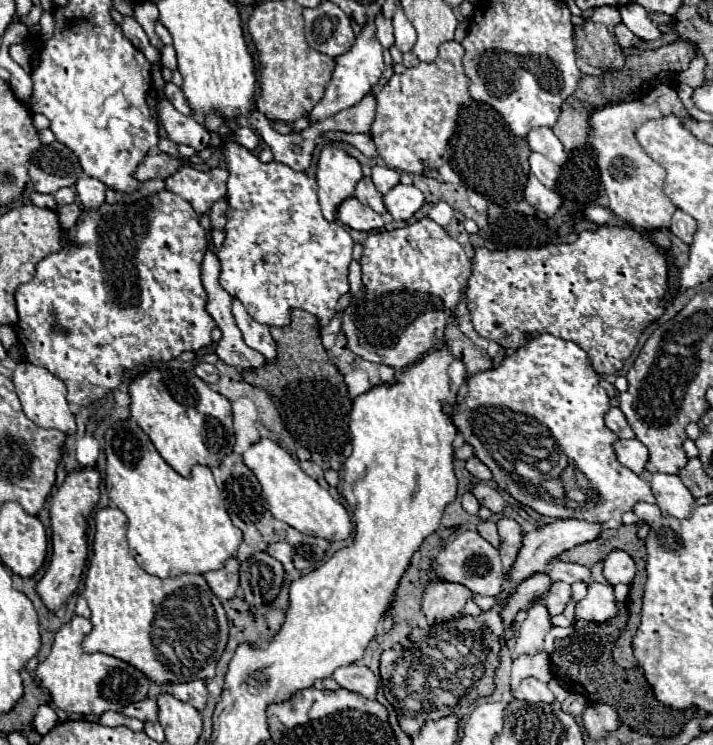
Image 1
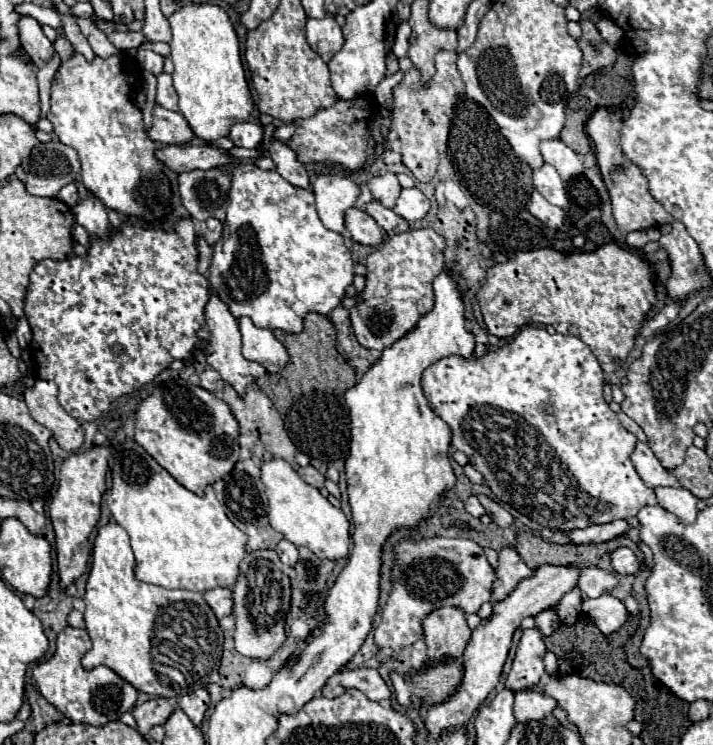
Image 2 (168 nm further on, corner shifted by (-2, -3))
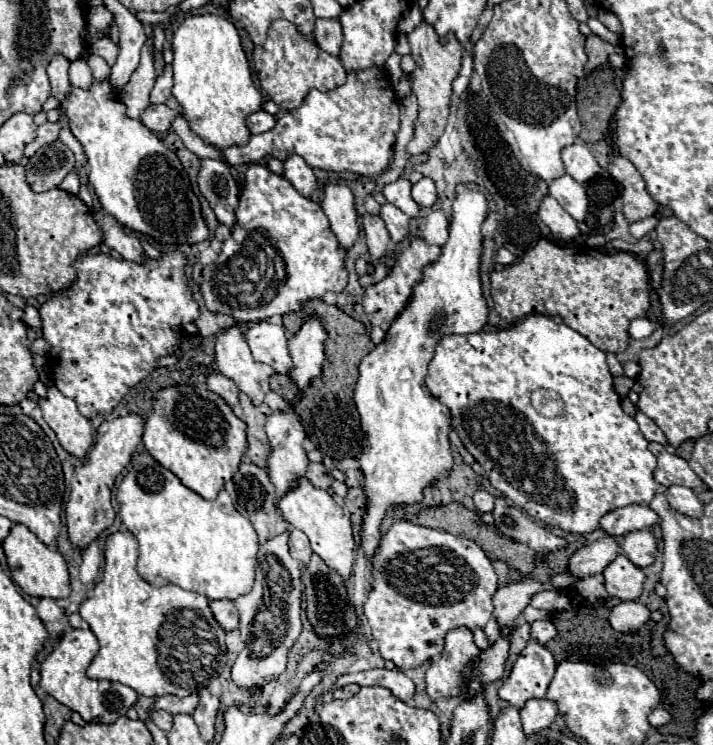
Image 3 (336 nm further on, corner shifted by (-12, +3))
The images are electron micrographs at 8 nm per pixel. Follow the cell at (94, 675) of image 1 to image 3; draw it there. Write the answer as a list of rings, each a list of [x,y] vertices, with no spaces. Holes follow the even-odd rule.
[[[82,629],[66,631],[62,635],[58,647],[40,663],[40,677],[42,677],[40,687],[42,687],[42,691],[52,695],[62,705],[80,713],[80,717],[86,723],[90,723],[90,721],[112,723],[118,717],[126,715],[126,711],[136,703],[138,693],[132,687],[122,685],[118,681],[90,679],[86,675],[86,669],[96,653],[98,653],[98,639],[90,629],[88,631],[82,631]]]

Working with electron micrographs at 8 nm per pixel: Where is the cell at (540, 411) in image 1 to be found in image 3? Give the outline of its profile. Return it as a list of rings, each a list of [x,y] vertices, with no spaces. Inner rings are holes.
[[[528,315],[522,321],[518,321],[516,325],[508,327],[508,329],[482,329],[480,333],[470,333],[470,335],[448,335],[444,337],[438,345],[436,345],[436,353],[434,359],[428,365],[428,375],[426,375],[426,387],[428,391],[450,409],[452,415],[452,429],[458,433],[458,437],[462,439],[464,447],[474,455],[474,459],[486,469],[486,475],[490,479],[490,483],[504,495],[508,497],[512,503],[516,503],[518,507],[522,507],[526,513],[530,513],[534,519],[548,523],[552,527],[560,527],[568,533],[576,533],[576,535],[584,535],[590,533],[594,529],[598,529],[598,521],[602,515],[606,515],[612,509],[624,507],[624,505],[648,505],[654,495],[660,491],[660,485],[654,481],[654,469],[656,469],[656,457],[648,451],[648,441],[642,435],[638,423],[624,413],[624,409],[620,407],[620,397],[616,395],[614,387],[612,387],[612,375],[608,371],[606,365],[606,353],[600,351],[598,347],[594,347],[586,337],[582,337],[578,331],[570,329],[564,323],[556,323],[552,317],[546,315]],[[536,389],[550,389],[556,391],[562,401],[564,401],[564,413],[558,417],[544,417],[540,415],[532,405],[530,405],[530,395]]]

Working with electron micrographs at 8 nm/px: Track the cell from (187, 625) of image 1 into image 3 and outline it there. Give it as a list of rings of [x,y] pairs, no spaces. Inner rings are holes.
[[[116,531],[108,535],[104,557],[104,575],[96,583],[92,595],[80,605],[82,619],[88,621],[90,629],[100,641],[100,651],[90,663],[86,675],[92,679],[124,683],[136,693],[148,697],[162,697],[168,693],[186,697],[196,693],[200,687],[206,687],[214,677],[218,677],[226,665],[226,631],[214,619],[208,597],[180,589],[178,585],[154,587],[144,581],[136,571],[138,541],[130,531]]]

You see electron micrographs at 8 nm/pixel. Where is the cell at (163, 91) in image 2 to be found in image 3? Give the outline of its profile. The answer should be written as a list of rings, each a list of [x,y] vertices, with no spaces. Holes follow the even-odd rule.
[[[166,65],[164,73],[156,79],[156,85],[150,93],[150,101],[152,103],[168,103],[172,99],[172,85],[174,85],[174,77],[172,77],[172,67]]]

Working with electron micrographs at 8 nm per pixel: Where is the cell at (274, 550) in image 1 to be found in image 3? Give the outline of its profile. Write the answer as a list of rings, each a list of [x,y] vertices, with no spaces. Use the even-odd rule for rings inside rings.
[[[292,529],[292,531],[290,531],[290,541],[288,541],[288,545],[290,545],[290,555],[292,555],[294,559],[298,559],[298,561],[302,561],[302,563],[308,563],[310,555],[312,555],[312,547],[308,545],[308,537],[304,537],[302,531]]]

